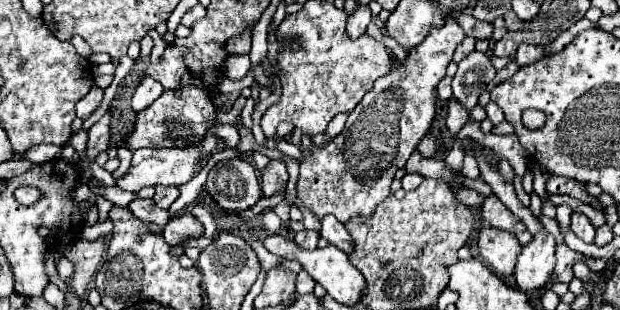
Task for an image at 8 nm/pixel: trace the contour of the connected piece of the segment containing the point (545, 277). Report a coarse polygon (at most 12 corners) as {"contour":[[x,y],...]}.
{"contour":[[541,230],[517,258],[521,292],[541,290],[555,268],[555,238]]}

